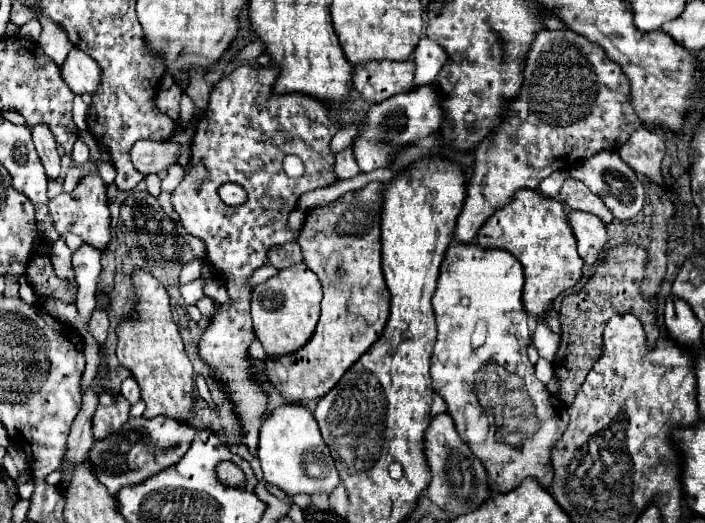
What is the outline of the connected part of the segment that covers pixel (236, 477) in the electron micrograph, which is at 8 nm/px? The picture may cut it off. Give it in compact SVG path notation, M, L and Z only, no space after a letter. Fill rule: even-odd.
M221 462L217 466L217 478L219 482L223 482L225 486L235 486L235 488L245 488L245 474L239 466L235 466L233 462Z

